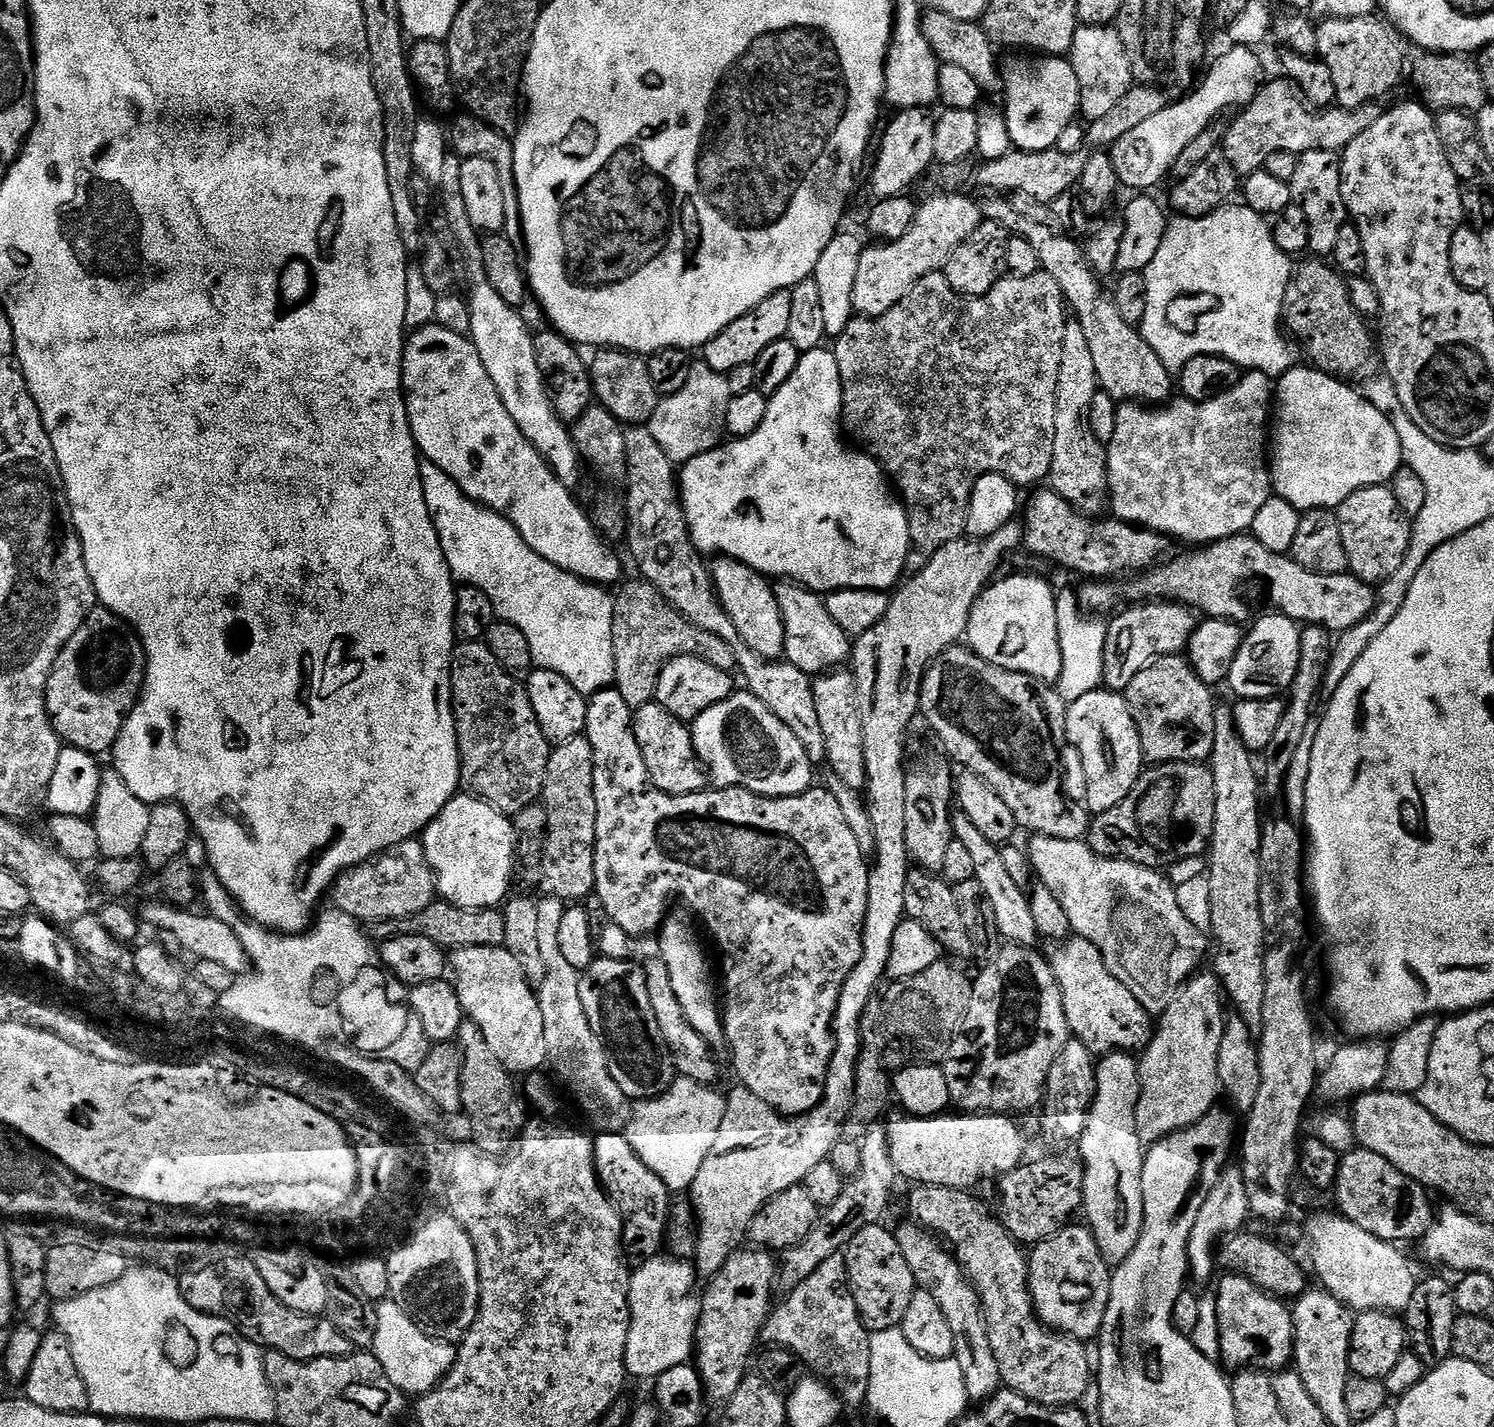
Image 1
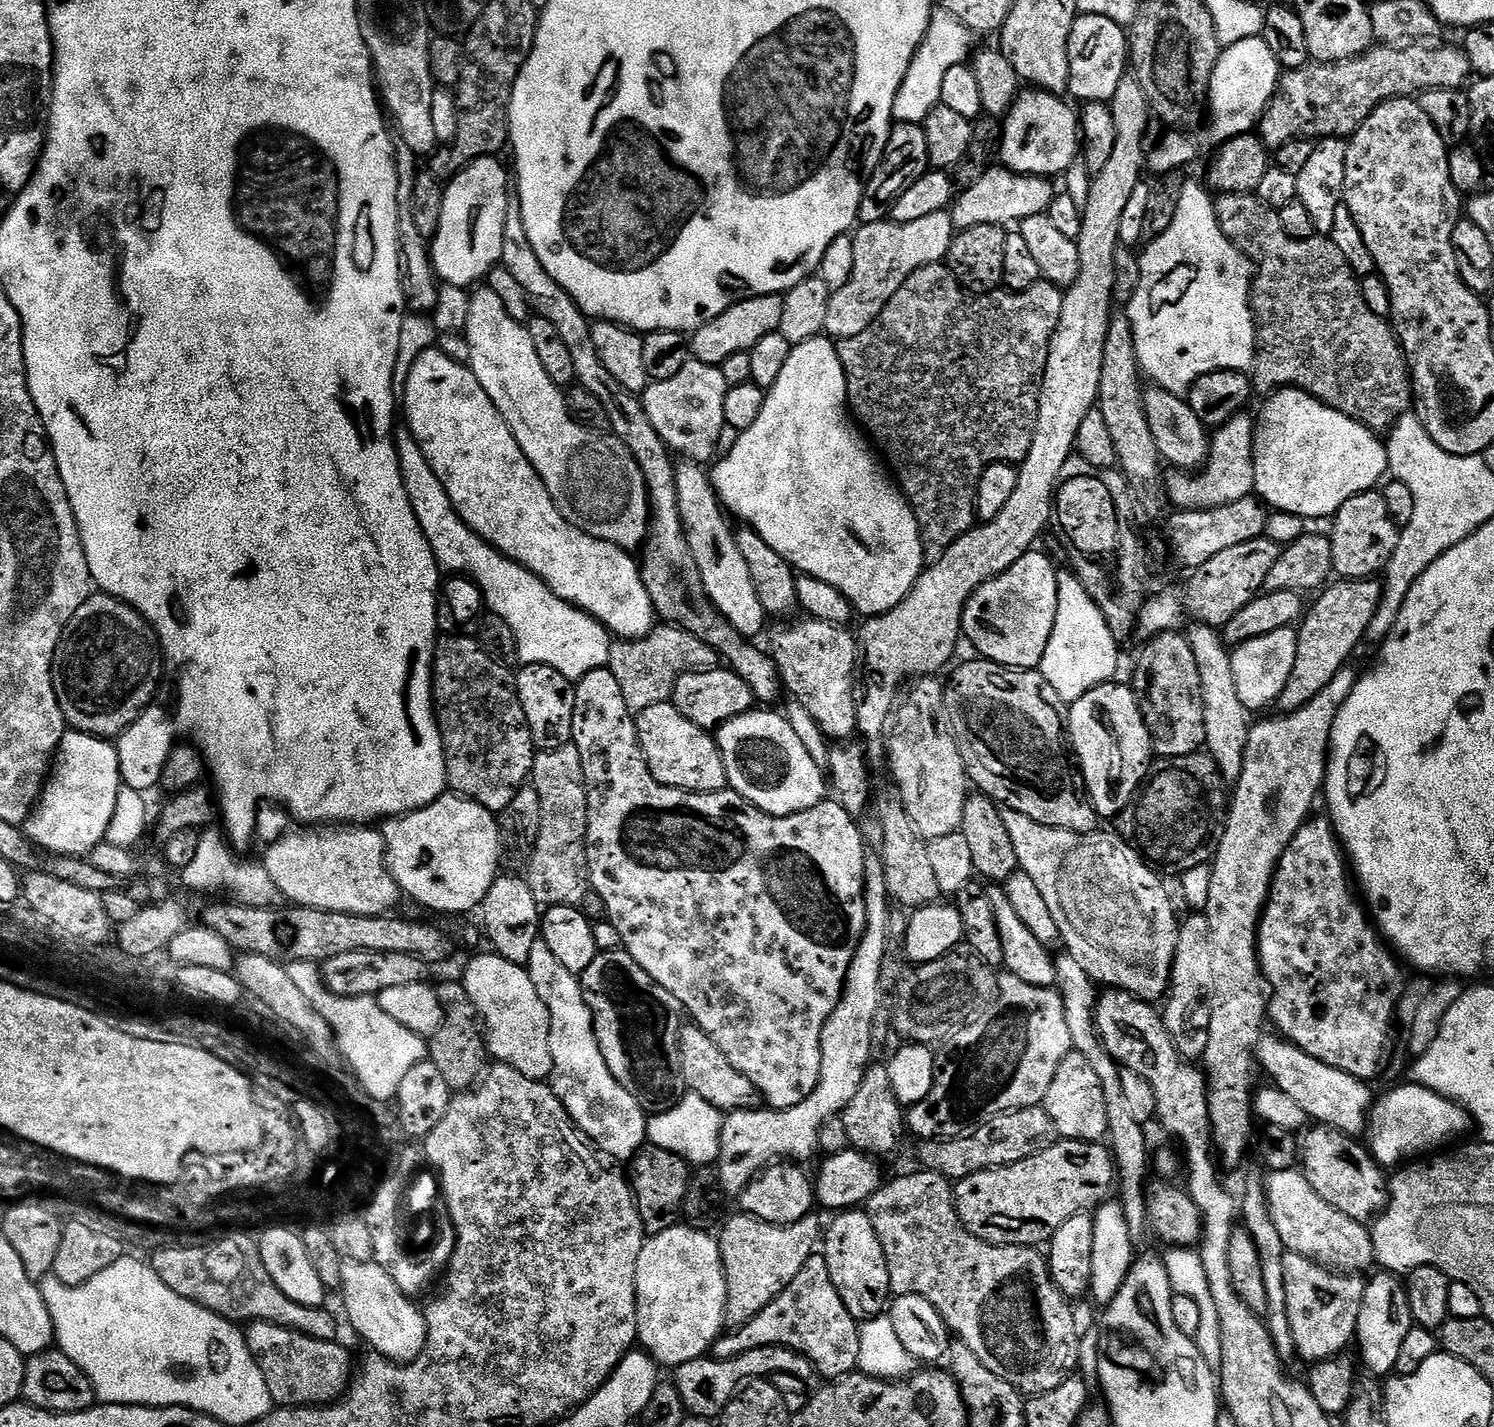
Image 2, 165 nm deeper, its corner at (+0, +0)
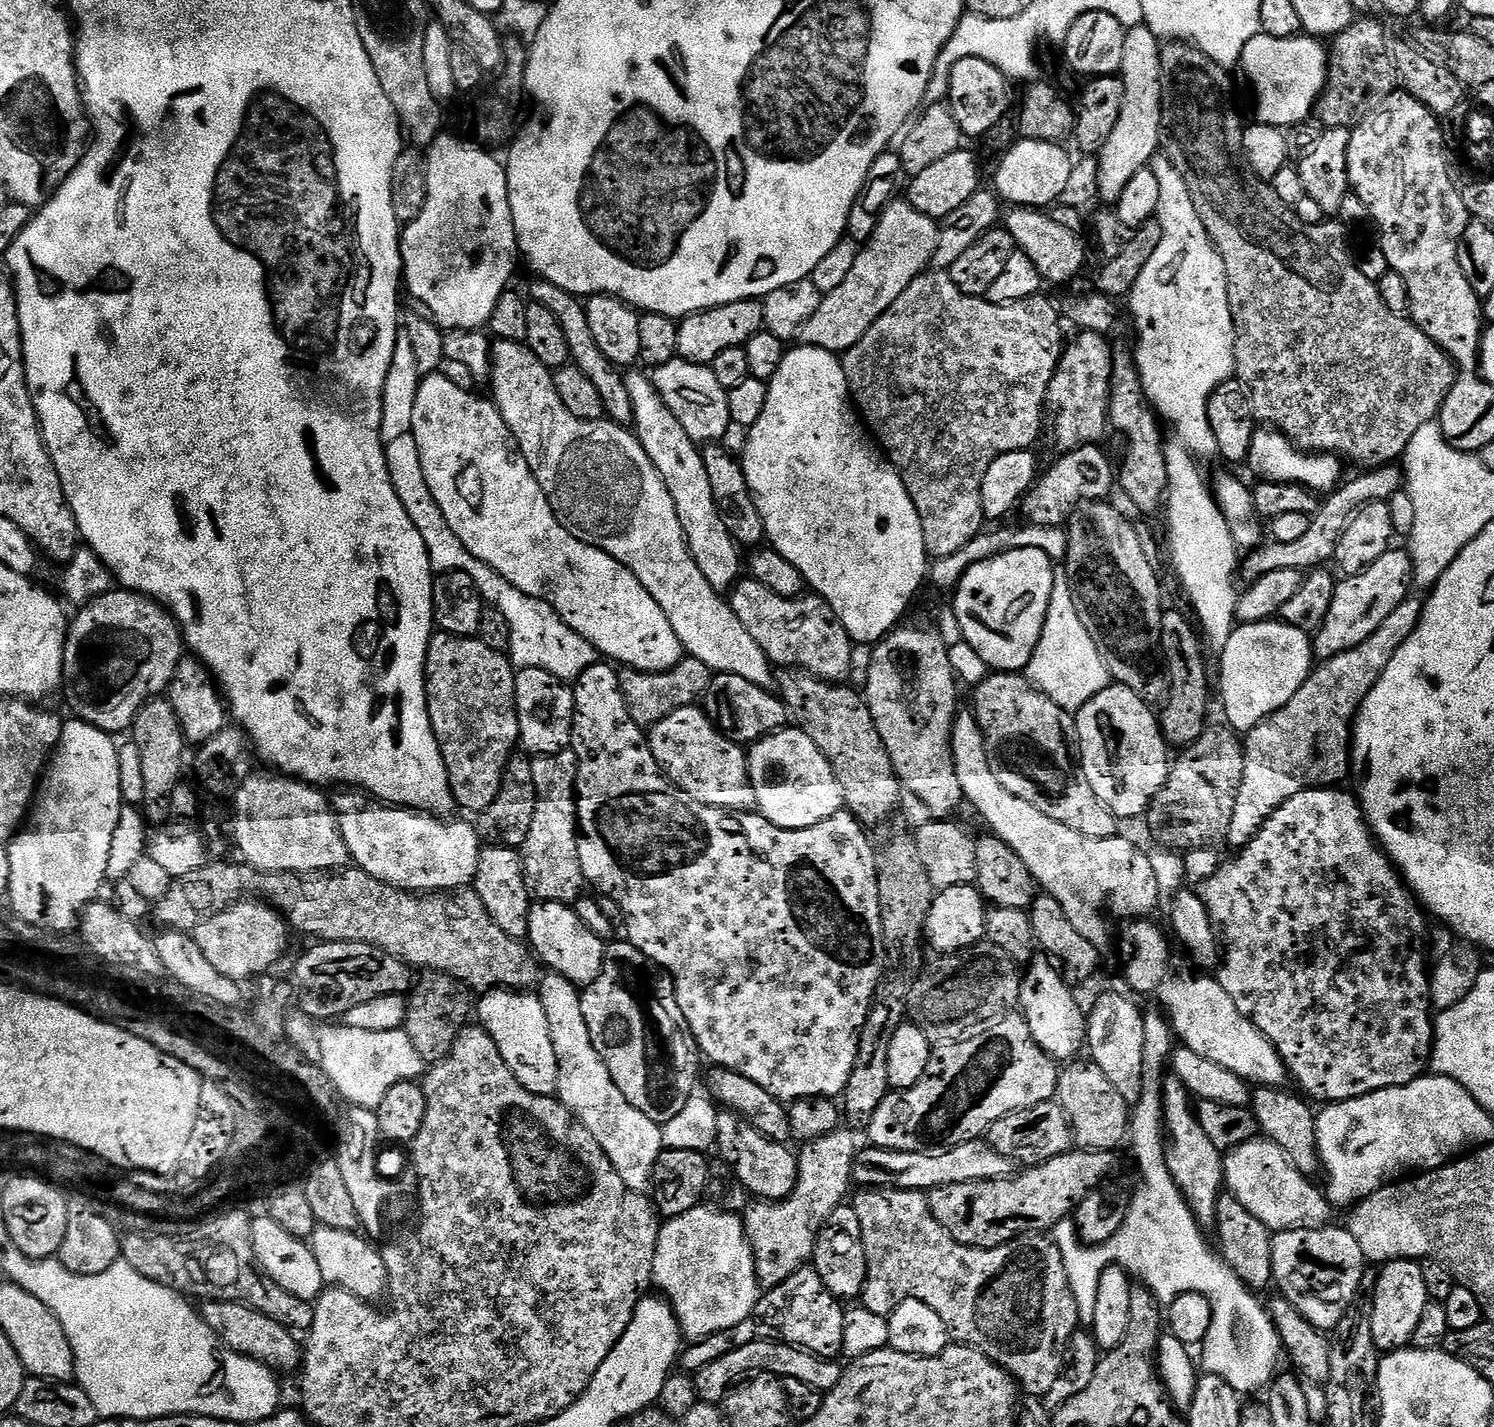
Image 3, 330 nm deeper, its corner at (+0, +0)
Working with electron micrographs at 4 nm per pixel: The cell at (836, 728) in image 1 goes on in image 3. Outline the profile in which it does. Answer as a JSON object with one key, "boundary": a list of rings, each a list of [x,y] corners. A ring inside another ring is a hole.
{"boundary":[[[744,578],[731,589],[730,603],[734,614],[746,626],[750,638],[762,646],[769,661],[780,668],[801,668],[820,680],[847,681],[852,668],[854,641],[842,626],[838,614],[821,596],[805,594],[794,598],[782,598],[774,590],[766,590],[762,582]]]}

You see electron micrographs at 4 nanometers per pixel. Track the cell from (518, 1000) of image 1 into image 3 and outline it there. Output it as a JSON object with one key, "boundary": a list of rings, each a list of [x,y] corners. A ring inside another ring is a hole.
{"boundary":[[[497,988],[483,993],[478,1000],[479,1027],[485,1028],[498,1046],[498,1054],[506,1058],[506,1066],[530,1090],[530,1094],[556,1096],[558,1092],[558,1058],[554,1054],[554,1042],[550,1042],[550,1022],[546,1022],[546,1010],[542,1010],[539,995],[528,990]]]}

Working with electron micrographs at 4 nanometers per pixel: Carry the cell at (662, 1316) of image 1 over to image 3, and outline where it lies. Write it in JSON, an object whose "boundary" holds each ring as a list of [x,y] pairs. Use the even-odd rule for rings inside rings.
{"boundary":[[[701,1206],[681,1216],[671,1217],[661,1227],[656,1257],[652,1263],[652,1278],[653,1285],[661,1288],[659,1291],[676,1312],[683,1339],[688,1342],[705,1340],[710,1334],[738,1326],[738,1322],[752,1315],[756,1301],[762,1295],[760,1282],[756,1279],[752,1247],[744,1233],[743,1219],[739,1215],[722,1212],[715,1206]]]}

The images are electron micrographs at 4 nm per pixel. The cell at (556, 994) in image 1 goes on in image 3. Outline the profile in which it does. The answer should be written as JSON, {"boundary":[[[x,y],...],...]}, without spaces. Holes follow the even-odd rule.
{"boundary":[[[545,971],[538,981],[538,995],[542,1010],[546,1010],[546,1022],[550,1022],[550,1042],[554,1042],[554,1054],[558,1058],[558,1099],[572,1111],[573,1116],[594,1134],[598,1146],[610,1158],[614,1170],[630,1186],[630,1190],[647,1193],[652,1186],[654,1166],[661,1152],[665,1151],[661,1125],[646,1118],[642,1110],[630,1106],[618,1090],[606,1062],[594,1050],[590,1042],[590,1030],[586,1030],[586,1014],[582,1014],[582,992],[577,985],[557,972]]]}

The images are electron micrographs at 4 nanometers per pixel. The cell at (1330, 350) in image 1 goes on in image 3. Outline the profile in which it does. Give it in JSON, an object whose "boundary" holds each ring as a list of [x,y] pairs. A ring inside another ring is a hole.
{"boundary":[[[1168,42],[1161,47],[1160,50],[1160,85],[1164,91],[1164,117],[1162,118],[1162,126],[1164,131],[1162,133],[1162,152],[1163,155],[1168,155],[1170,163],[1176,167],[1178,175],[1184,179],[1183,191],[1190,198],[1190,202],[1194,206],[1194,210],[1198,210],[1198,218],[1202,218],[1202,226],[1206,226],[1206,234],[1212,239],[1212,245],[1220,251],[1222,262],[1226,266],[1226,278],[1228,279],[1228,301],[1230,302],[1230,314],[1234,318],[1234,330],[1236,331],[1236,341],[1234,342],[1234,362],[1236,363],[1236,371],[1234,373],[1235,379],[1240,381],[1242,386],[1246,386],[1246,390],[1250,394],[1250,406],[1254,410],[1257,421],[1261,425],[1267,426],[1277,432],[1283,432],[1293,444],[1302,452],[1309,454],[1335,454],[1337,457],[1343,458],[1345,461],[1353,460],[1356,464],[1361,464],[1359,467],[1364,470],[1371,470],[1374,468],[1381,468],[1384,464],[1391,464],[1399,461],[1403,457],[1406,446],[1410,446],[1410,438],[1414,438],[1414,434],[1422,426],[1433,423],[1439,417],[1440,407],[1446,398],[1446,394],[1450,392],[1450,386],[1457,378],[1457,371],[1454,369],[1453,362],[1446,353],[1440,349],[1430,338],[1426,338],[1426,334],[1422,334],[1422,330],[1415,324],[1408,316],[1399,316],[1398,314],[1390,314],[1390,310],[1386,310],[1386,302],[1382,302],[1382,294],[1380,293],[1380,285],[1377,281],[1368,280],[1366,274],[1362,274],[1360,265],[1354,252],[1348,249],[1348,240],[1345,229],[1336,222],[1325,222],[1322,224],[1304,224],[1296,216],[1295,207],[1286,202],[1282,202],[1282,198],[1278,198],[1278,194],[1274,194],[1271,183],[1266,180],[1260,180],[1253,176],[1251,171],[1243,170],[1240,172],[1240,164],[1245,163],[1244,159],[1244,129],[1246,127],[1246,120],[1240,117],[1240,112],[1236,109],[1236,100],[1232,97],[1232,84],[1228,81],[1229,73],[1225,69],[1218,67],[1217,64],[1201,56],[1196,51],[1195,47],[1189,46],[1184,42]]]}

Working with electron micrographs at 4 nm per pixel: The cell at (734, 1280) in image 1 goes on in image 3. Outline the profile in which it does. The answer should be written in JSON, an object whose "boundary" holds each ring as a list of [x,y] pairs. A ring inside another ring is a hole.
{"boundary":[[[837,1130],[817,1140],[807,1141],[799,1149],[798,1182],[785,1200],[757,1199],[742,1213],[744,1233],[752,1247],[756,1263],[756,1279],[767,1290],[786,1282],[790,1274],[811,1261],[816,1240],[824,1228],[826,1218],[845,1203],[844,1195],[853,1187],[852,1167],[858,1145],[850,1133]]]}

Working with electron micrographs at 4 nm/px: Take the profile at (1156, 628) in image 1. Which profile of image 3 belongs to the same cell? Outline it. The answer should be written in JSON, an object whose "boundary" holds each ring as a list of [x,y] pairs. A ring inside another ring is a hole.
{"boundary":[[[1395,463],[1384,464],[1381,468],[1364,470],[1353,480],[1345,479],[1335,490],[1327,493],[1320,509],[1310,517],[1306,534],[1298,538],[1298,542],[1265,542],[1254,551],[1243,557],[1238,568],[1241,581],[1251,582],[1260,576],[1271,574],[1273,570],[1298,570],[1307,573],[1309,570],[1319,569],[1335,557],[1338,542],[1351,522],[1352,517],[1368,504],[1386,502],[1394,493],[1405,487],[1404,473]]]}

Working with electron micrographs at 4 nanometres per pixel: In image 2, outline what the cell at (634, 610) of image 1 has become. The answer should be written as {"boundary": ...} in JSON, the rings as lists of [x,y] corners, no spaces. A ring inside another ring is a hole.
{"boundary":[[[664,624],[657,625],[642,639],[613,641],[608,668],[617,679],[623,701],[634,716],[647,707],[664,704],[671,699],[677,679],[684,672],[695,671],[701,667],[695,655],[701,646],[699,637]]]}

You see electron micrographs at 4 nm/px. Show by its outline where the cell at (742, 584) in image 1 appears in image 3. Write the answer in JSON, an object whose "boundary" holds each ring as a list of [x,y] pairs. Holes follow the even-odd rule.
{"boundary":[[[640,370],[629,371],[624,376],[624,385],[626,390],[630,390],[630,403],[634,406],[634,435],[646,450],[650,462],[654,462],[658,474],[662,474],[662,482],[666,482],[670,498],[674,498],[674,510],[678,510],[678,522],[682,522],[684,541],[694,562],[698,562],[698,570],[702,570],[706,582],[710,582],[716,592],[727,593],[736,587],[742,576],[741,549],[730,530],[726,530],[718,514],[718,506],[714,506],[714,493],[710,491],[704,453],[692,441],[690,434],[682,430],[682,422],[670,414],[670,406],[662,402],[658,390],[652,385],[651,375],[636,371]]]}

